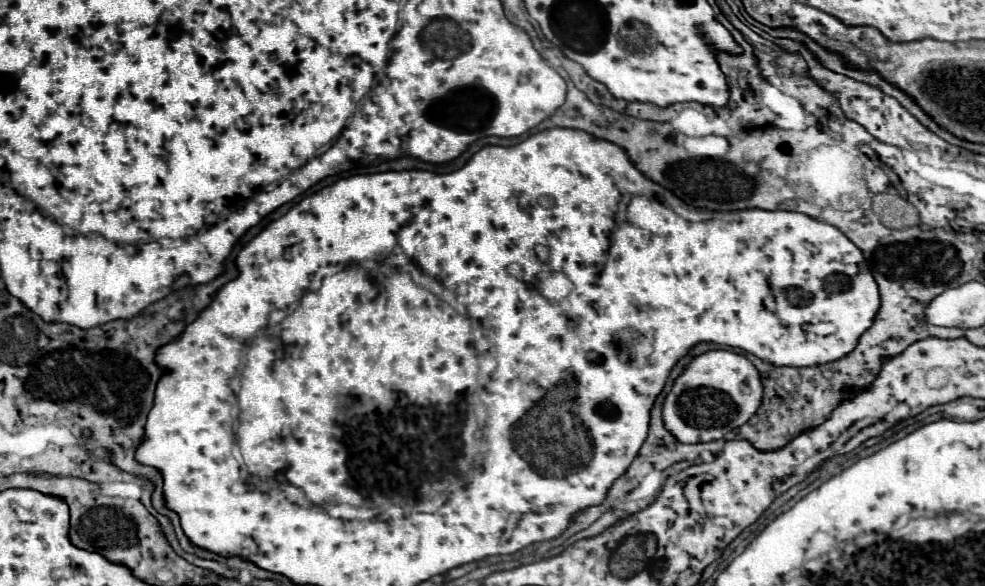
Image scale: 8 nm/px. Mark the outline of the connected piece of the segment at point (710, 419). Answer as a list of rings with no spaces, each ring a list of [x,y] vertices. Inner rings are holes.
[[[710,350],[694,358],[674,382],[662,406],[664,426],[684,444],[720,440],[756,414],[762,406],[762,394],[760,374],[746,356],[728,350]]]

